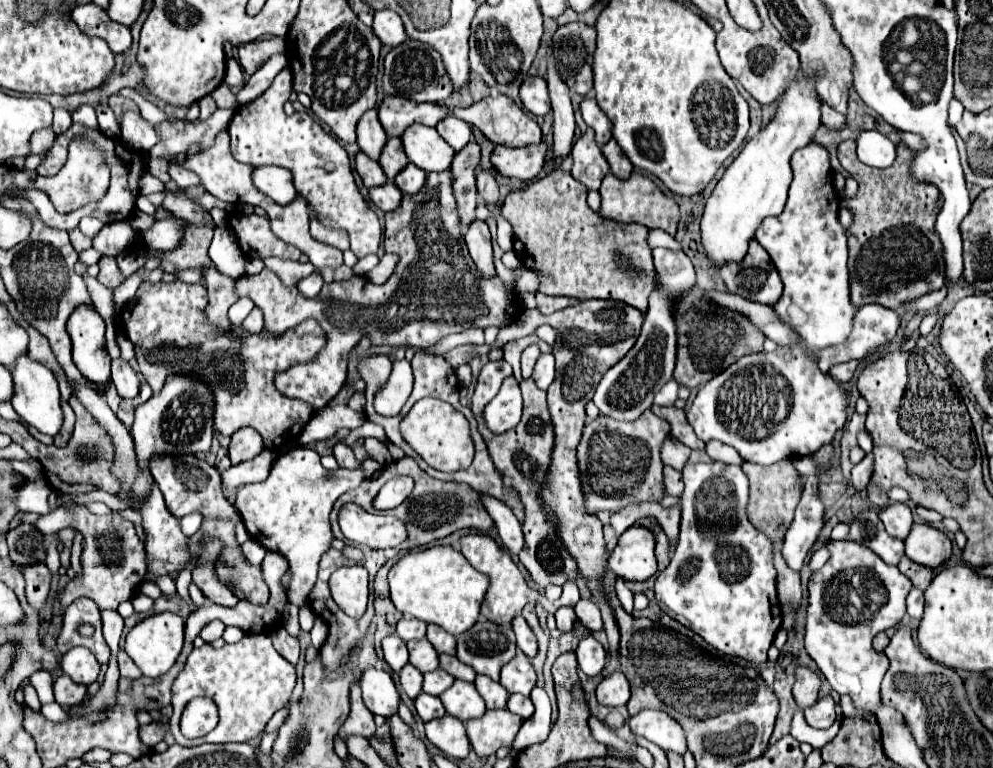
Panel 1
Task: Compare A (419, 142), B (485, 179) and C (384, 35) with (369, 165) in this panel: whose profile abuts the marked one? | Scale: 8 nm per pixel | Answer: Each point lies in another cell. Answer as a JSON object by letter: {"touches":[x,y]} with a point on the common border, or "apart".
{"A":"apart","B":"apart","C":"apart"}

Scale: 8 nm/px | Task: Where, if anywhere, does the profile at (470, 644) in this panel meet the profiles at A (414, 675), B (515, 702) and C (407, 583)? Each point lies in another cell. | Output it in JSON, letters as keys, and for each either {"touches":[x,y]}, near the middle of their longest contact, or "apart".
{"A":"apart","B":"apart","C":{"touches":[468,628]}}

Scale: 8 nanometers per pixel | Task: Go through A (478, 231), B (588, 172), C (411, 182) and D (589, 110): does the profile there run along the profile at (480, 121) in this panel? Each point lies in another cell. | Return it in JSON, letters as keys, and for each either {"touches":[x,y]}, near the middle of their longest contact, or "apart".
{"A":"apart","B":"apart","C":"apart","D":"apart"}

